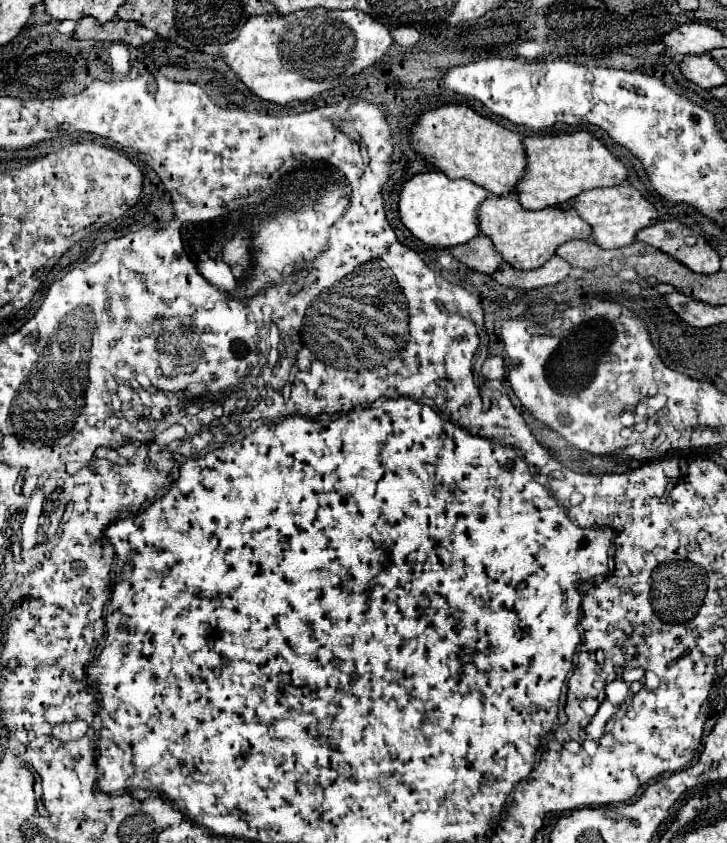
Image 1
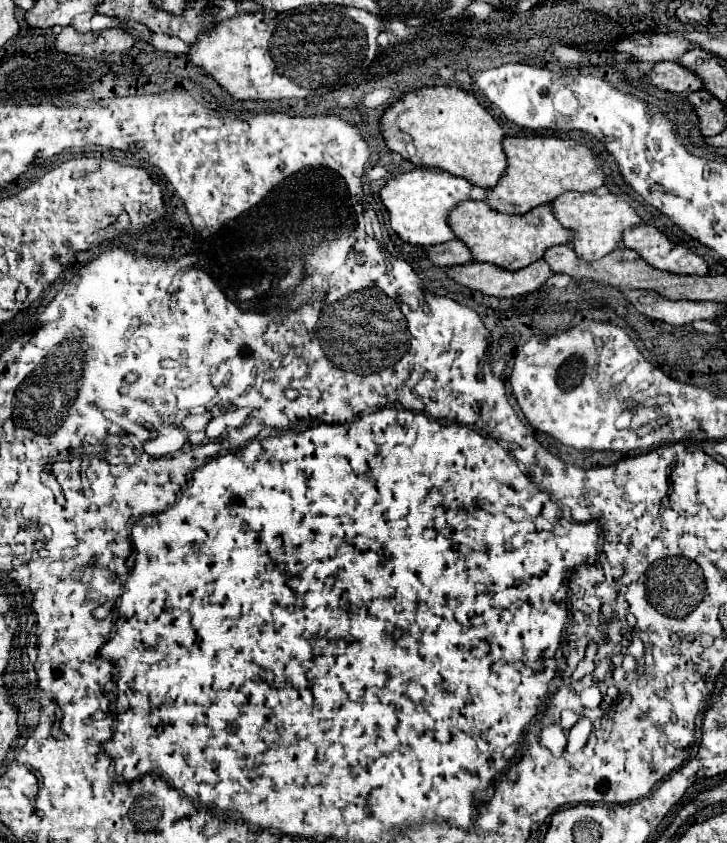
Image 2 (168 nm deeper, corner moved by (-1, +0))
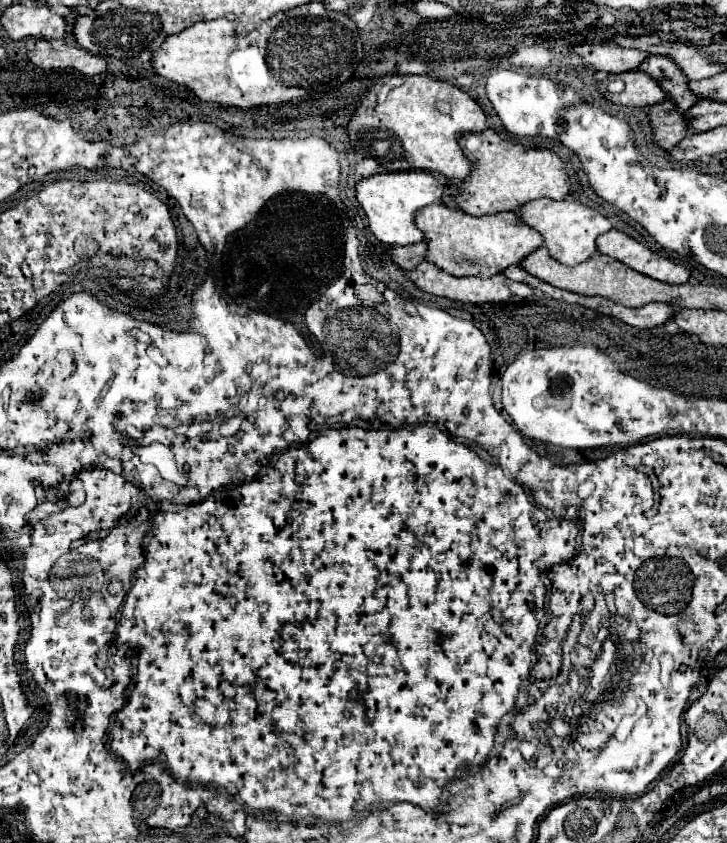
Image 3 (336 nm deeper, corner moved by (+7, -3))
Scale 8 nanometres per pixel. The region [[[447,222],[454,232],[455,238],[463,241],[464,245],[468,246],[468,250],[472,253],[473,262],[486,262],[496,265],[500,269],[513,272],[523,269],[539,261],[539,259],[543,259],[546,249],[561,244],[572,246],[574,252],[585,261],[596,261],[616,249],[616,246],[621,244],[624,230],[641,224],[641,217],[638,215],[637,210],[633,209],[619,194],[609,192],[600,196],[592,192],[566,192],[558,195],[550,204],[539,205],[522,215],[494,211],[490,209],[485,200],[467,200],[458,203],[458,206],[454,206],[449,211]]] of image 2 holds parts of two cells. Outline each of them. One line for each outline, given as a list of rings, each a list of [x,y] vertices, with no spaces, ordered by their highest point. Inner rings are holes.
[[[566,192],[558,195],[549,204],[557,221],[562,227],[573,232],[573,239],[569,242],[574,252],[585,261],[596,261],[611,253],[616,246],[621,244],[622,235],[625,229],[641,224],[641,217],[637,210],[619,194],[613,192],[605,195],[595,195],[592,192],[577,193]]]
[[[467,200],[449,211],[447,222],[455,238],[468,246],[473,262],[490,263],[510,272],[543,259],[546,249],[569,244],[573,239],[573,232],[562,227],[549,204],[534,207],[522,215],[513,215],[490,209],[485,200]]]

